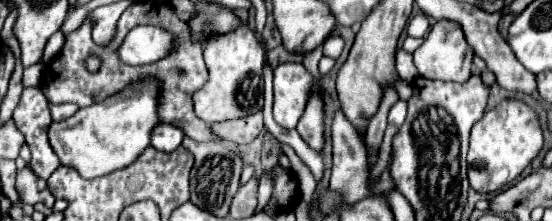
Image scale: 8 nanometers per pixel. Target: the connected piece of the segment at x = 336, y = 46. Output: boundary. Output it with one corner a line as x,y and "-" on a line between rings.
336,36
336,38
328,38
328,40
324,42
324,56
336,60
336,58
340,56
342,48
344,48
344,40
342,40
340,36

